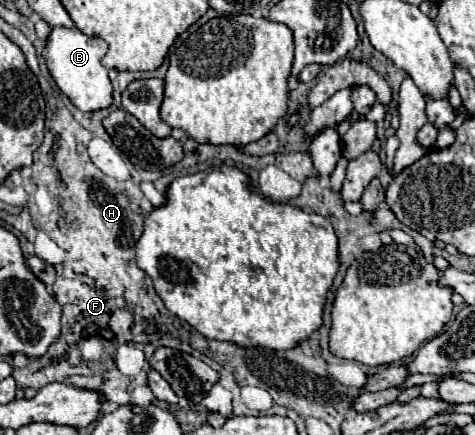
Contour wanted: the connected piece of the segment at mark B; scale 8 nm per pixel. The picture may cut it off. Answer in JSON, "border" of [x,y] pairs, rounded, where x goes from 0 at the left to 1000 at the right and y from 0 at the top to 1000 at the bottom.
{"border":[[[114,62],[93,113],[101,159],[109,163],[118,195],[168,255],[206,255],[236,241],[236,191],[227,182],[227,159],[211,145],[223,126],[227,103],[206,85],[185,85],[173,71]]]}

